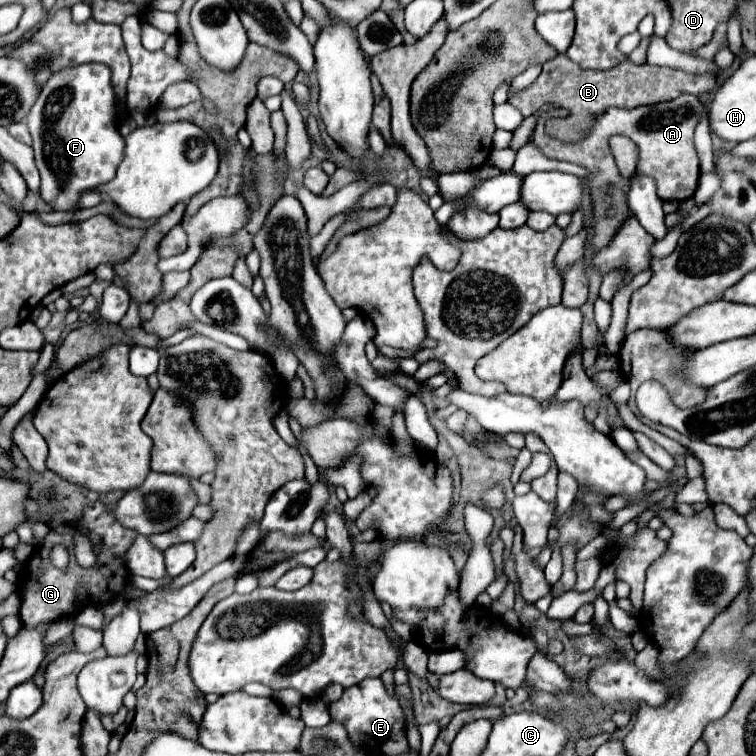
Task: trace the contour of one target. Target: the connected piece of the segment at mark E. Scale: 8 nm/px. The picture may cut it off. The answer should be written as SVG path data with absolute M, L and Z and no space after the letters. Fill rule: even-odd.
M367 677L359 685L345 689L343 697L329 705L331 717L349 729L349 737L355 745L367 745L369 749L379 751L381 755L399 755L409 749L405 737L405 717L403 711L387 691L379 677Z

